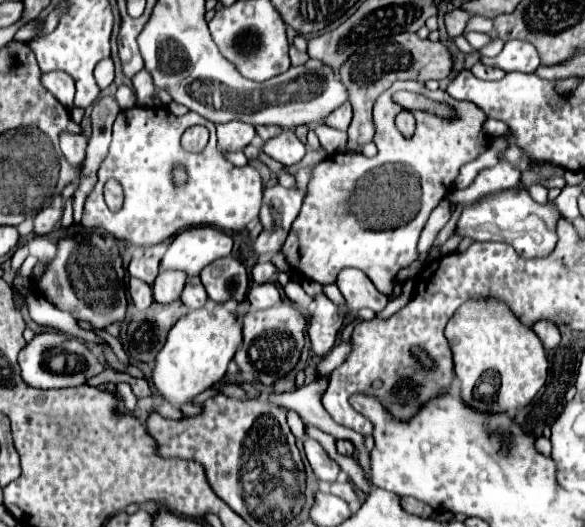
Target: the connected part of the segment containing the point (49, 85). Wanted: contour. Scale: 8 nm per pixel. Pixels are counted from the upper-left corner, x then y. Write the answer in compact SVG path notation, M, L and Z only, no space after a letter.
M45 72L41 74L41 84L65 106L73 108L75 82L67 72Z

